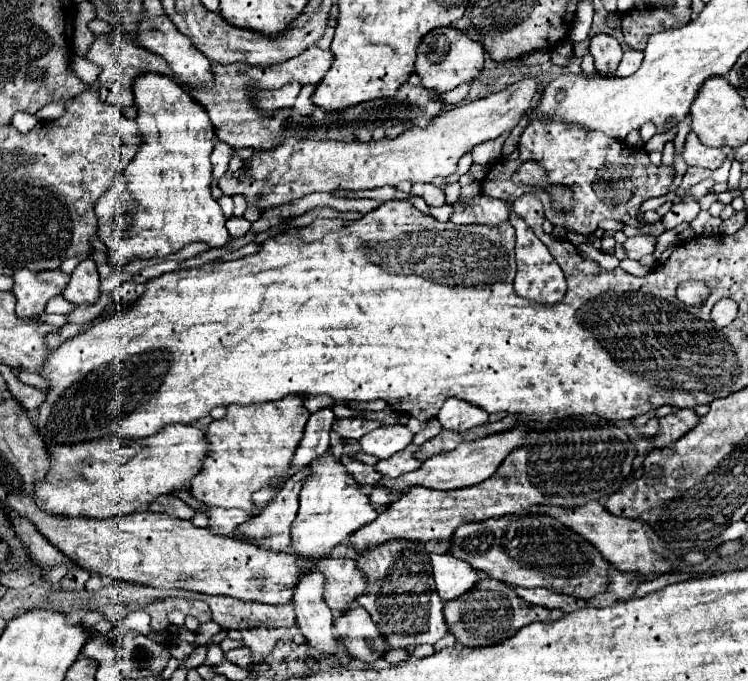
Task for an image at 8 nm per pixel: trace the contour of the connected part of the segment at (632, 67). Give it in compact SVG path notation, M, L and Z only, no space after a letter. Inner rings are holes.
M629 49L629 51L623 55L623 61L619 63L617 75L619 75L619 77L629 77L629 75L633 75L633 73L641 67L641 61L643 61L643 53L639 53L639 51L635 51L635 49Z

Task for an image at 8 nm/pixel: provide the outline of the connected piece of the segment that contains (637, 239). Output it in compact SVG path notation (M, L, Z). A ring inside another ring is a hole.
M635 235L635 237L629 237L623 243L623 247L625 247L629 259L639 261L643 255L649 255L655 251L655 243L657 243L657 239L651 235Z

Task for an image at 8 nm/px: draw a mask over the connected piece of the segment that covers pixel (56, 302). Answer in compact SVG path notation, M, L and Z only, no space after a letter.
M57 295L55 299L51 299L45 307L45 313L71 313L75 309L73 303L67 303L61 295Z

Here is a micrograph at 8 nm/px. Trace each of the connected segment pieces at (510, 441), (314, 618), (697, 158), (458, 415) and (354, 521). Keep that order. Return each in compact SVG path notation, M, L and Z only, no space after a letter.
M519 423L519 427L513 427L511 431L503 431L503 433L495 433L491 437L485 437L485 439L477 439L477 441L471 441L471 443L461 443L455 451L449 451L445 455L435 455L427 461L423 461L423 465L417 469L417 471L411 471L411 473L405 473L397 479L391 479L391 477L383 477L379 481L381 487L389 487L397 493L405 493L409 491L411 487L415 485L421 485L421 487L429 487L429 489L461 489L461 487L471 487L471 485L477 485L485 479L489 479L497 467L503 463L503 459L517 447L523 445L527 437L527 427L523 423Z
M309 571L301 575L295 585L293 605L297 611L297 627L305 635L307 643L321 655L337 655L337 631L333 627L331 609L323 603L323 575Z
M693 131L687 135L683 157L685 157L687 165L691 165L691 167L703 167L711 170L719 168L726 159L720 148L705 147Z
M447 399L437 419L445 429L459 433L487 423L489 413L479 411L479 407L471 407L471 403L463 403L461 399Z
M325 453L309 463L309 475L299 497L299 513L291 525L291 551L311 559L329 557L333 547L345 543L357 529L377 519L377 515L379 511L369 501L367 491L347 473L341 459L333 453Z

